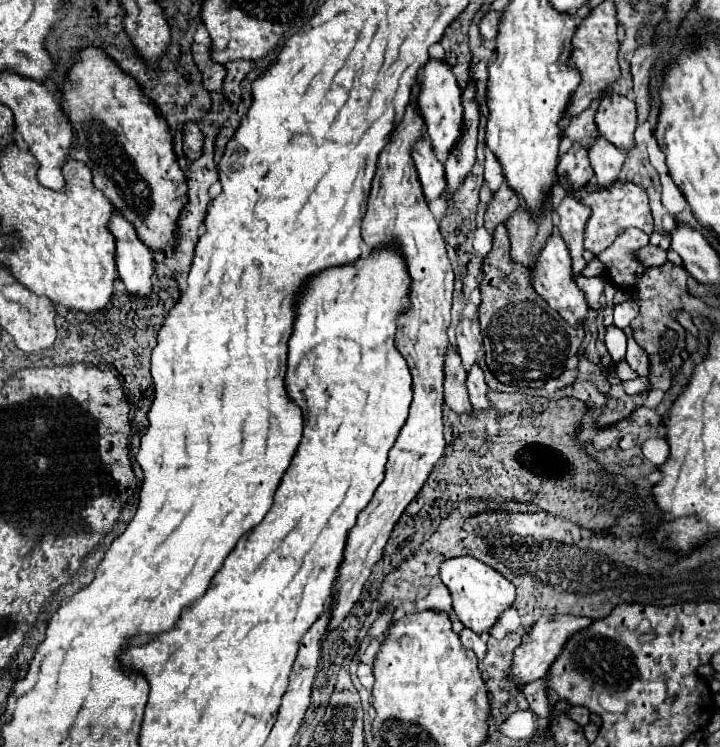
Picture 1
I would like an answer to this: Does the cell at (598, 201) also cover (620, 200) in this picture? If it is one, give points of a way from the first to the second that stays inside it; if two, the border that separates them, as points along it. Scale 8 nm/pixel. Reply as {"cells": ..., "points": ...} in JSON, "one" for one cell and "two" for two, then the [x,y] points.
{"cells":"one","points":[[609,198]]}

